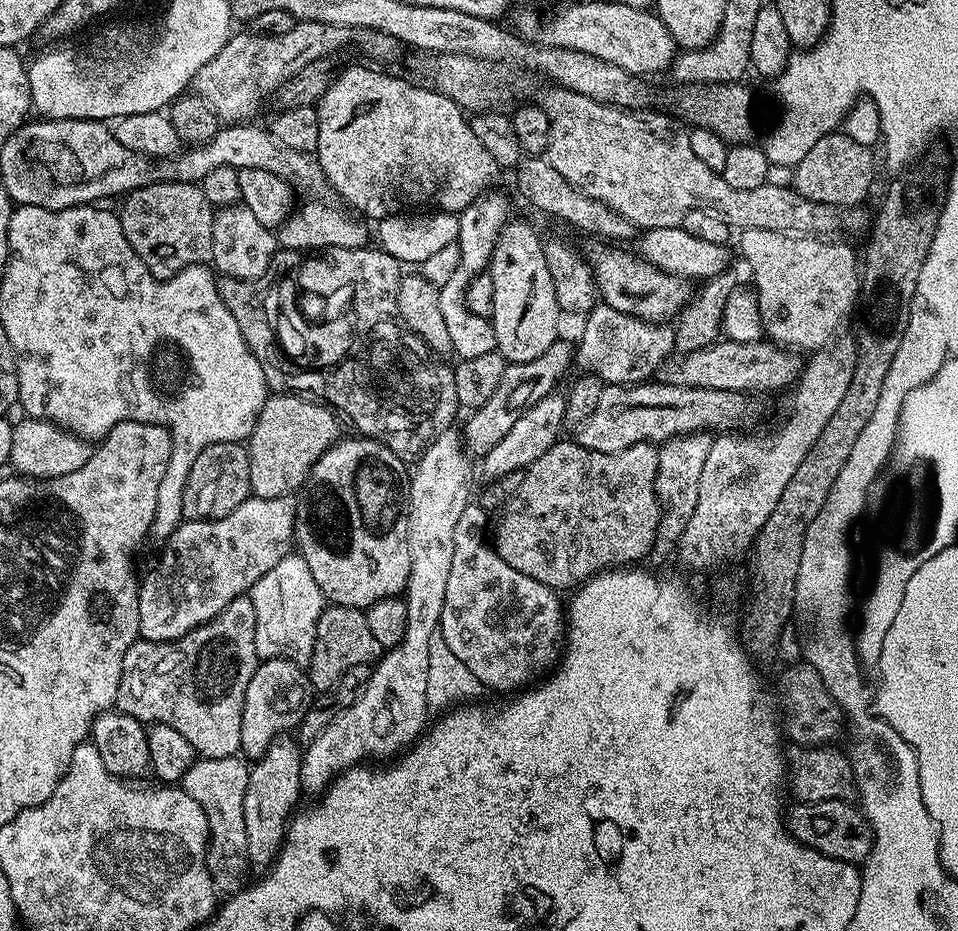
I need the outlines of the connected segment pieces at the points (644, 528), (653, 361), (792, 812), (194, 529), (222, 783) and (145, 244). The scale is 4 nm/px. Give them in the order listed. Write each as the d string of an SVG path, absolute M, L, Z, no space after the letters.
M558 442L554 446L550 446L550 450L546 450L546 454L542 454L542 458L538 458L530 467L525 469L522 486L518 487L518 490L505 502L495 517L494 547L496 553L507 564L514 566L514 570L518 570L518 574L526 574L526 578L534 578L534 582L542 582L546 586L557 590L563 590L563 588L572 590L590 579L590 577L596 576L599 572L608 571L609 568L635 565L637 562L643 561L640 559L647 552L651 553L655 549L656 535L660 525L660 503L656 493L656 475L658 474L660 449L655 443L649 442L647 444L626 446L626 450L618 450L617 452L595 452L589 448L583 448L579 442L564 443Z
M600 302L583 317L584 329L580 332L578 360L585 364L593 376L609 384L642 384L655 377L660 365L673 355L676 348L676 329L671 323L652 324L637 316L614 310Z
M847 800L796 802L786 812L786 827L799 844L847 864L859 865L872 853L872 828L859 807Z
M293 495L278 498L249 496L228 515L214 520L184 520L163 543L156 570L139 583L139 637L148 641L178 640L213 620L238 596L243 596L263 574L291 553L295 541L296 500Z
M239 755L226 758L197 758L186 770L182 787L206 814L208 853L206 866L217 893L240 892L249 883L250 865L246 850L246 821L242 819L242 798L246 798L249 765Z
M165 180L154 184L146 184L135 188L123 197L124 205L118 208L122 234L126 234L126 242L138 254L138 258L148 268L149 274L158 280L168 280L182 270L195 264L204 264L212 254L212 218L214 209L206 202L206 194L202 194L199 183L183 184L177 180Z

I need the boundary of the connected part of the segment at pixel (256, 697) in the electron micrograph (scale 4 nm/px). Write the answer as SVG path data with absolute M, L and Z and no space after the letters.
M279 658L260 660L250 678L250 686L246 686L246 698L242 702L240 752L248 758L264 756L274 738L295 729L309 710L308 692L308 673L301 665Z

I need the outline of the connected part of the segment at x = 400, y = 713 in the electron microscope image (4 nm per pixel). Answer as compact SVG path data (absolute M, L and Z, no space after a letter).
M456 430L443 432L418 458L408 486L406 538L410 550L410 578L406 589L406 634L398 646L387 649L376 661L360 697L349 708L341 708L330 726L303 749L300 786L305 793L323 793L344 769L357 767L367 761L364 760L367 756L373 756L376 762L399 757L420 739L429 723L426 682L430 640L438 632L442 602L446 602L446 582L450 562L454 559L454 530L462 510L470 503L468 483L472 480L472 468L468 460L469 453L462 443L461 433Z

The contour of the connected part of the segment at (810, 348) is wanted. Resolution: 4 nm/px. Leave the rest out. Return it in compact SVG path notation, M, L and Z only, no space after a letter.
M745 228L739 236L740 252L752 271L750 284L760 307L763 335L773 344L801 353L815 354L829 347L837 339L836 331L851 314L856 299L862 296L862 268L858 263L857 249L855 252L850 245L832 240L836 238L821 238L816 234L789 234Z

